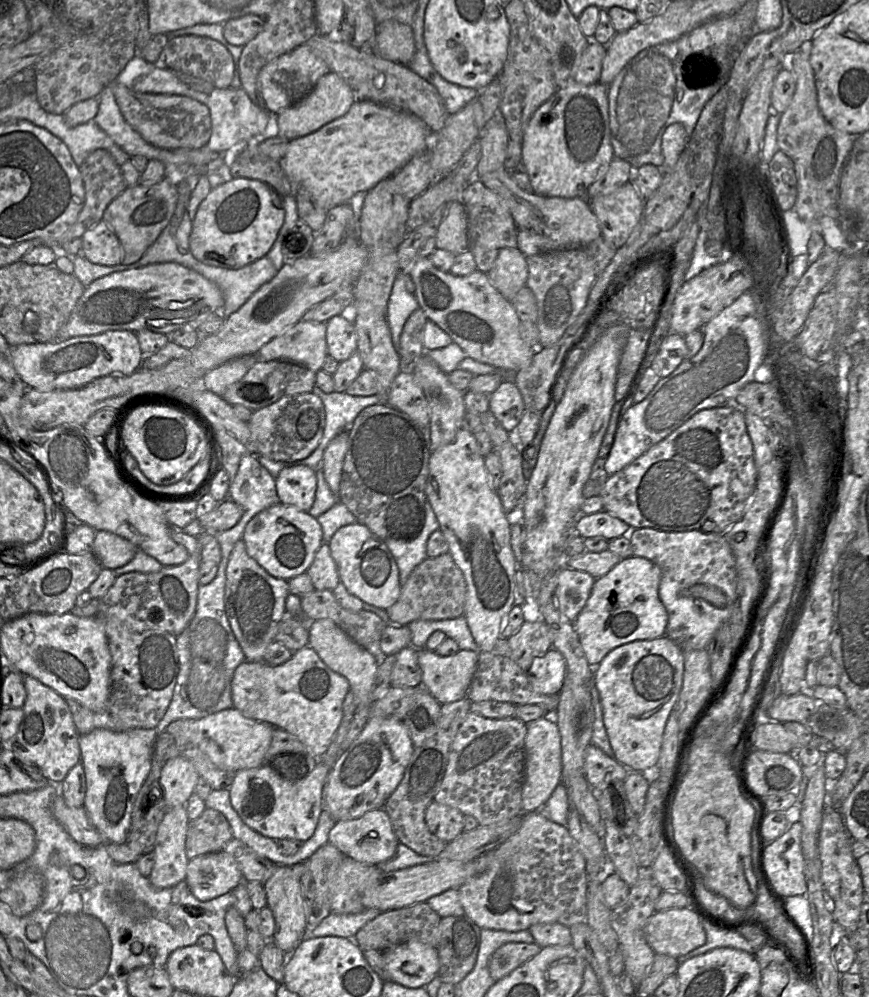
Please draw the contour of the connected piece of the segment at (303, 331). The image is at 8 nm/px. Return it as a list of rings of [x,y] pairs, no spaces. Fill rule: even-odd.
[[[301,319],[258,351],[263,361],[285,360],[314,372],[322,369],[327,353],[326,323]]]

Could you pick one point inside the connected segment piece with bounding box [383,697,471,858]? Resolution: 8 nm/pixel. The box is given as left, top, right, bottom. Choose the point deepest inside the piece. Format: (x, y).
(406, 807)

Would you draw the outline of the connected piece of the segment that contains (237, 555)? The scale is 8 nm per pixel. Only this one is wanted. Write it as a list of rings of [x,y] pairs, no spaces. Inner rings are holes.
[[[243,539],[235,543],[226,568],[224,601],[230,627],[245,655],[245,661],[263,662],[267,648],[274,641],[279,622],[287,615],[285,602],[289,593],[288,581],[271,576],[251,558]]]

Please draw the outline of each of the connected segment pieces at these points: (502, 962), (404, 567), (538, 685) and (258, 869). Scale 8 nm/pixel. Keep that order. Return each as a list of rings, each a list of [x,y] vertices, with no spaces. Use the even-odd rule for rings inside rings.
[[[509,942],[499,947],[490,957],[489,972],[498,981],[537,955],[541,947],[536,943]]]
[[[428,500],[425,503],[426,518],[422,531],[413,540],[387,539],[388,549],[392,553],[399,570],[401,586],[408,579],[410,573],[424,559],[426,559],[427,541],[430,535],[439,529],[439,523]]]
[[[554,647],[535,657],[527,671],[532,688],[544,695],[558,695],[566,676],[566,661]]]
[[[232,838],[222,851],[232,855],[240,866],[246,883],[257,881],[264,884],[274,873],[277,864],[261,857],[242,841]]]

